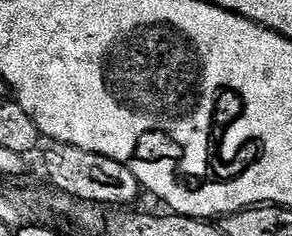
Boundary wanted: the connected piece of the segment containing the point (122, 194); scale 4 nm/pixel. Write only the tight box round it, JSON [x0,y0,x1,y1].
[46,142,140,208]

